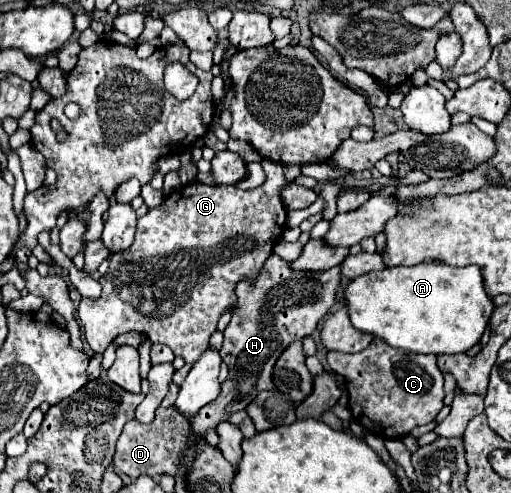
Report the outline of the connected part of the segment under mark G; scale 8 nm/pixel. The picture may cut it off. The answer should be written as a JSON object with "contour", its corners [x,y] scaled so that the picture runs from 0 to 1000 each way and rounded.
{"contour":[[[515,323],[511,339],[523,363],[491,387],[464,383],[460,375],[397,375],[382,367],[335,387],[315,416],[292,424],[288,436],[268,448],[260,497],[241,513],[217,517],[213,550],[194,566],[202,602],[186,611],[159,606],[151,623],[166,688],[186,716],[202,716],[229,680],[272,671],[299,696],[335,704],[335,712],[346,724],[358,724],[366,740],[378,740],[389,728],[389,716],[405,704],[409,684],[425,667],[429,639],[440,623],[460,615],[460,570],[507,554],[515,529],[530,517],[558,465],[562,424],[550,391],[569,367],[558,363],[554,339],[538,327]]]}

